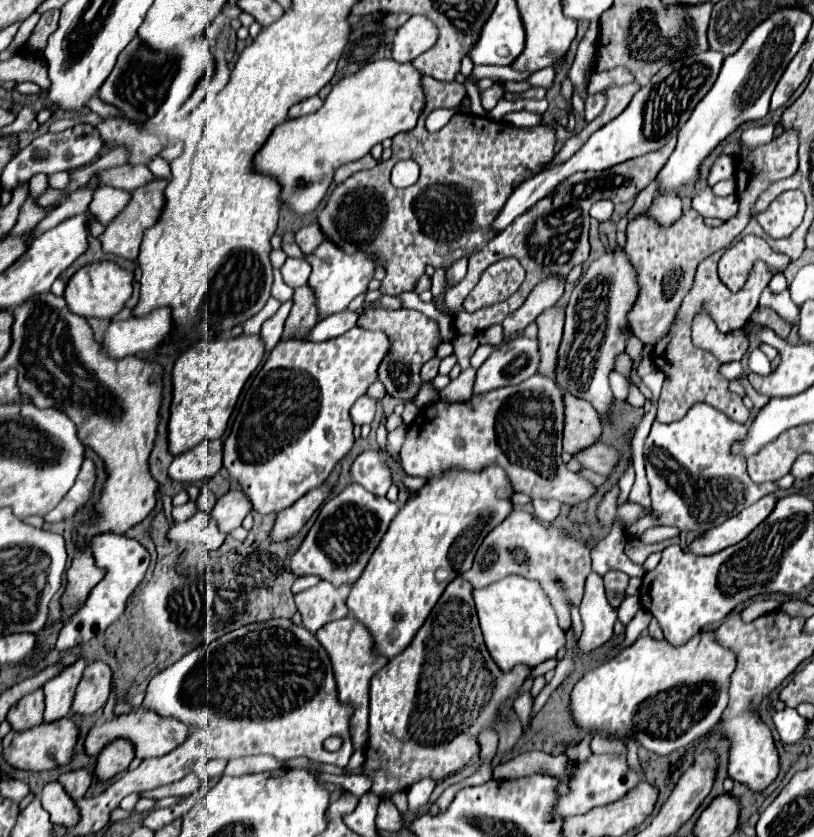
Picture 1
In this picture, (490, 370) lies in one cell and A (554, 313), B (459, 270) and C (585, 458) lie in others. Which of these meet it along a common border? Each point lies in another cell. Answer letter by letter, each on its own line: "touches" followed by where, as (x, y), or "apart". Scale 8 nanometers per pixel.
A: touches (539, 355)
B: apart
C: apart

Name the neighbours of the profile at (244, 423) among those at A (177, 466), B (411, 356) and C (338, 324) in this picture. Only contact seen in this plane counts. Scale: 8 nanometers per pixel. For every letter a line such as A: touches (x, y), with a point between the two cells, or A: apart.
A: touches (222, 454)
B: touches (388, 346)
C: touches (332, 337)

